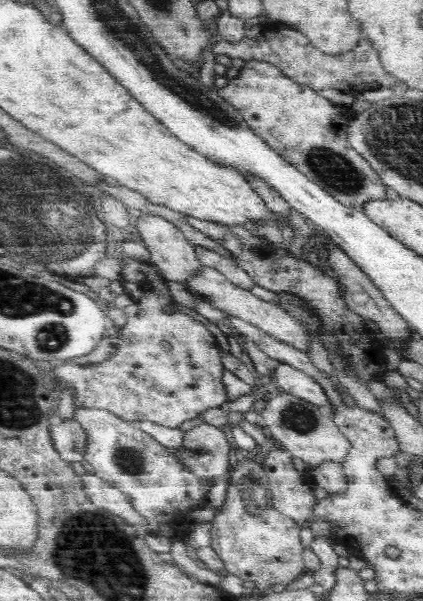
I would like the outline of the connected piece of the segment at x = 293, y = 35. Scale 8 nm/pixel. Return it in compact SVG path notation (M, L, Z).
M282 29L280 35L252 39L245 37L238 43L229 41L216 42L212 46L214 55L227 55L231 59L250 59L271 63L282 70L286 76L292 78L302 86L308 86L314 90L338 89L342 93L362 93L368 89L392 88L398 83L398 79L388 74L380 61L378 50L372 47L368 39L358 41L358 49L342 53L342 55L330 55L322 53L320 49L312 47L312 43L302 33L294 29Z

